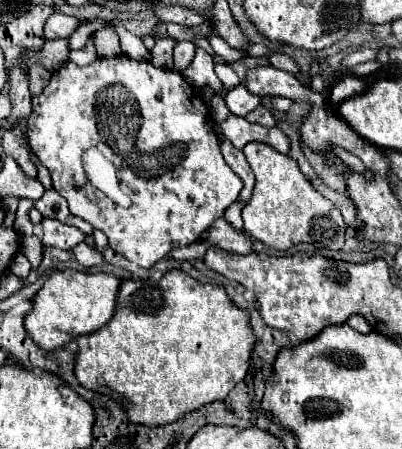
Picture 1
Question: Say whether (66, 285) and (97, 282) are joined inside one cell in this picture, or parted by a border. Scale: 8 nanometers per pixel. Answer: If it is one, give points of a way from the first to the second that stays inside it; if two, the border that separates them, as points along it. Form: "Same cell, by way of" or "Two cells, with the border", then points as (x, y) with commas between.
Same cell, by way of (72, 288)

